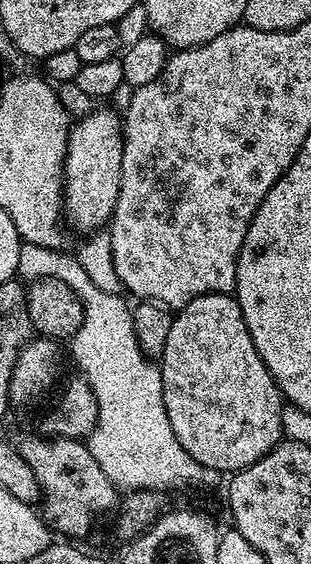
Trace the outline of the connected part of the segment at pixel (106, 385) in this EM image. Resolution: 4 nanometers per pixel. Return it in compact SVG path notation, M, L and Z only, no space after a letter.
M22 242L19 249L19 269L17 275L23 277L28 271L37 271L42 276L63 281L73 288L81 302L84 303L83 325L73 334L73 359L81 366L80 374L91 385L97 402L97 423L87 437L87 446L91 457L99 461L99 469L107 473L113 486L122 492L156 491L164 492L164 487L177 487L180 483L193 483L200 477L207 486L213 487L219 479L218 472L209 467L202 467L196 463L179 445L175 432L171 430L171 421L167 421L167 413L163 405L163 381L161 380L160 366L152 358L140 351L139 343L135 339L135 330L132 325L132 310L130 304L125 304L120 294L99 289L87 277L83 265L74 254L64 255L64 250L53 247L44 247L34 243Z

